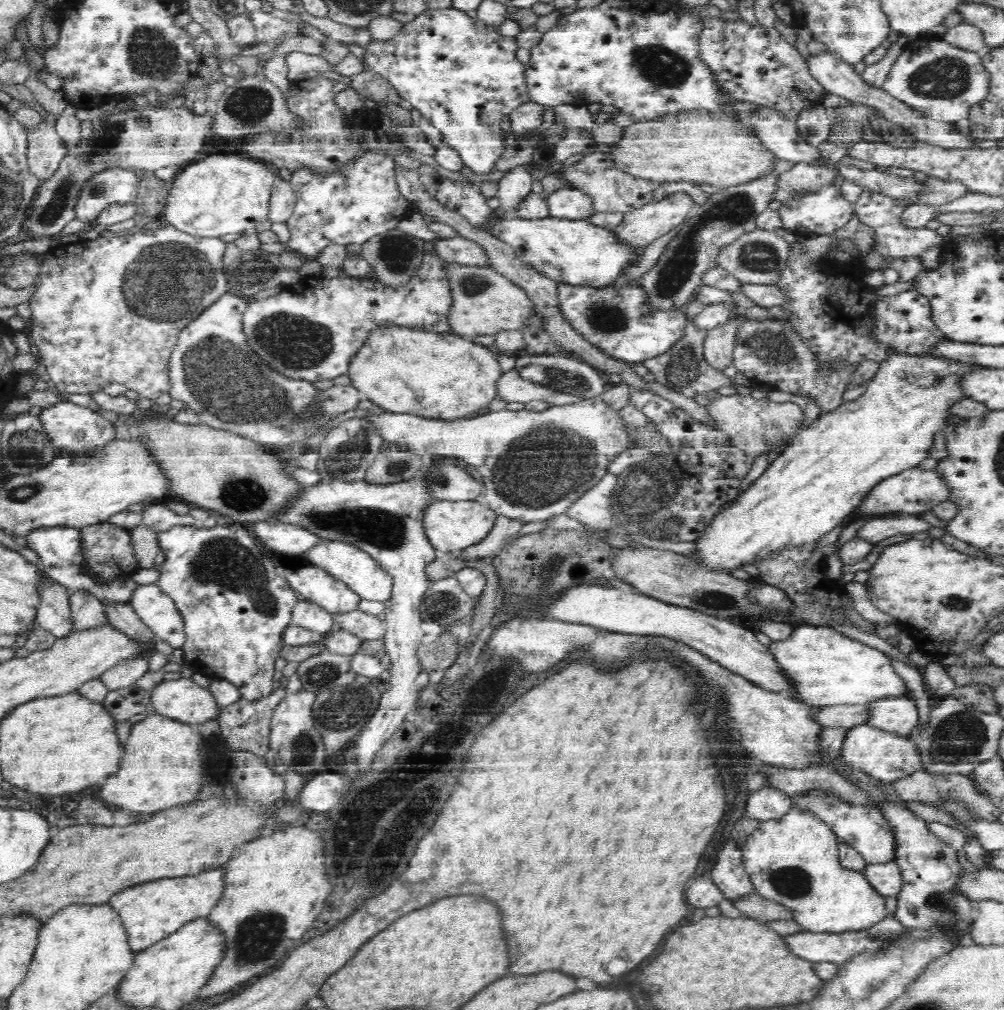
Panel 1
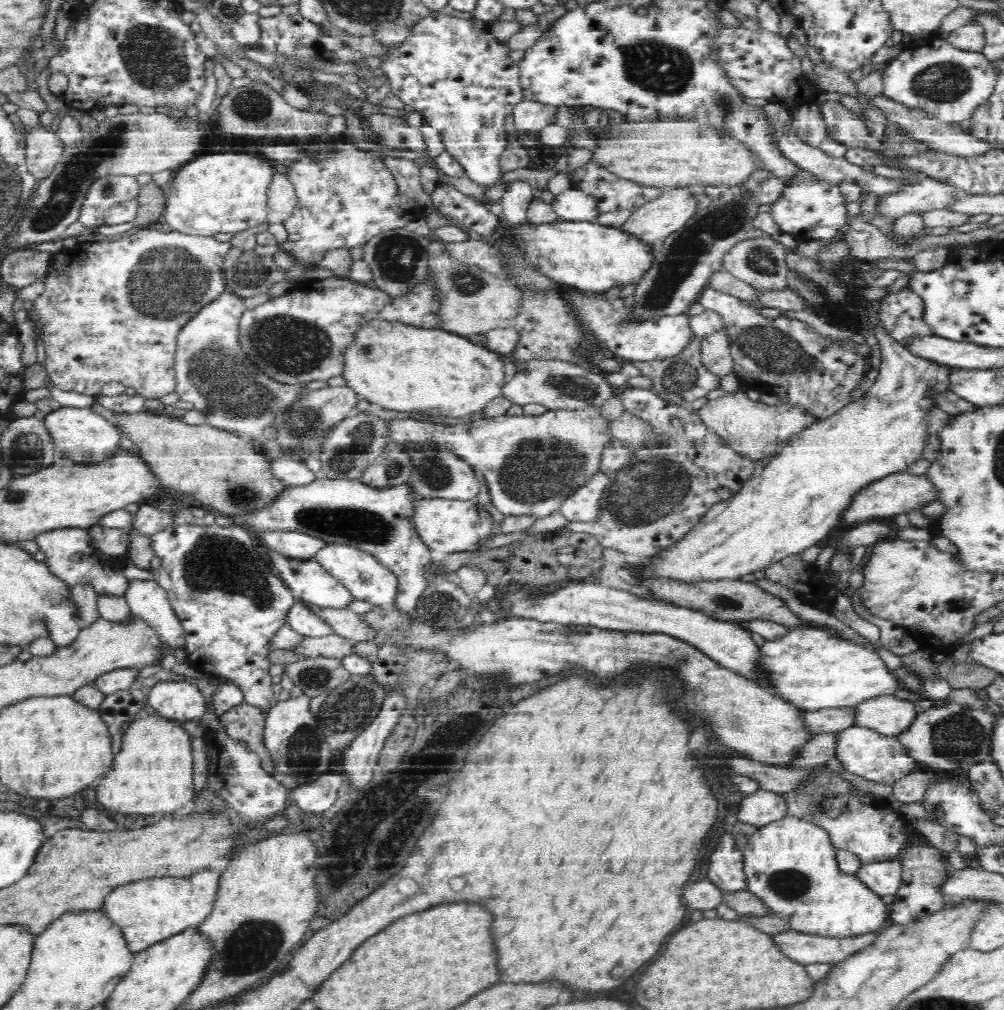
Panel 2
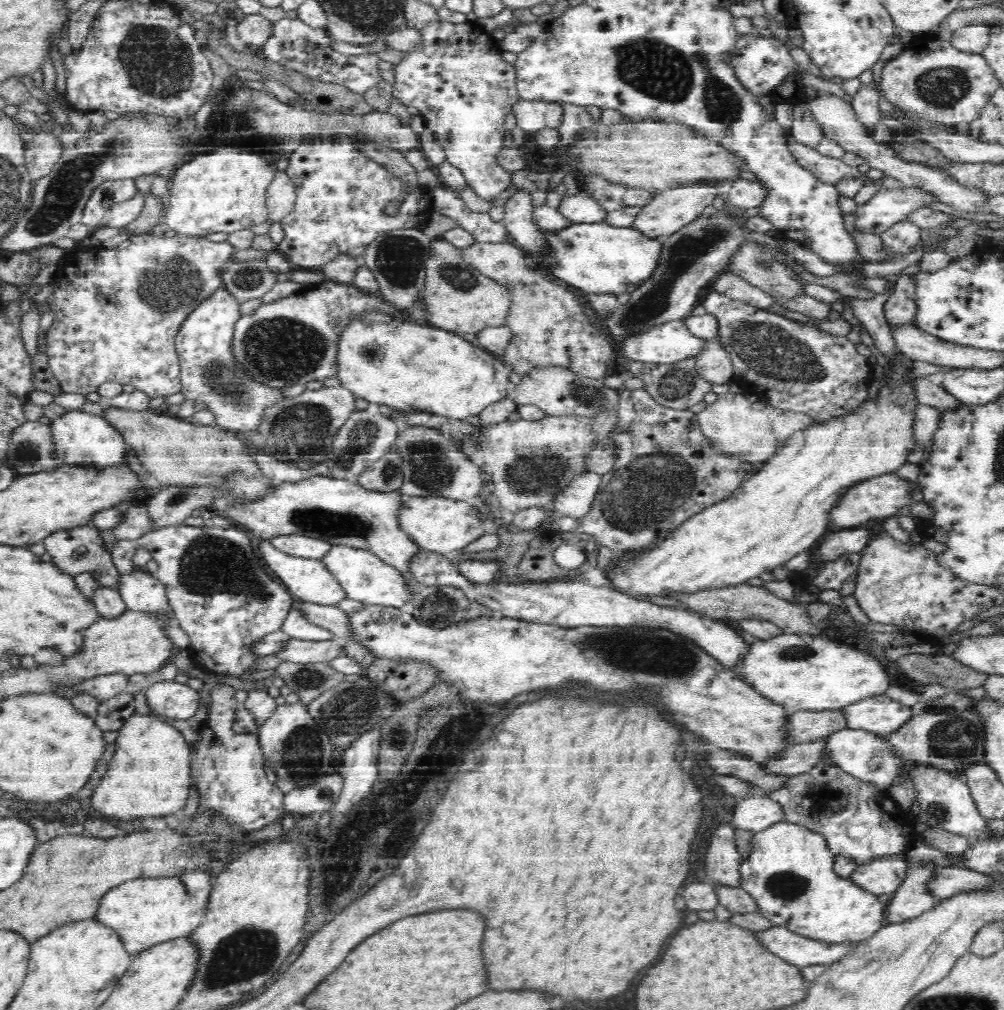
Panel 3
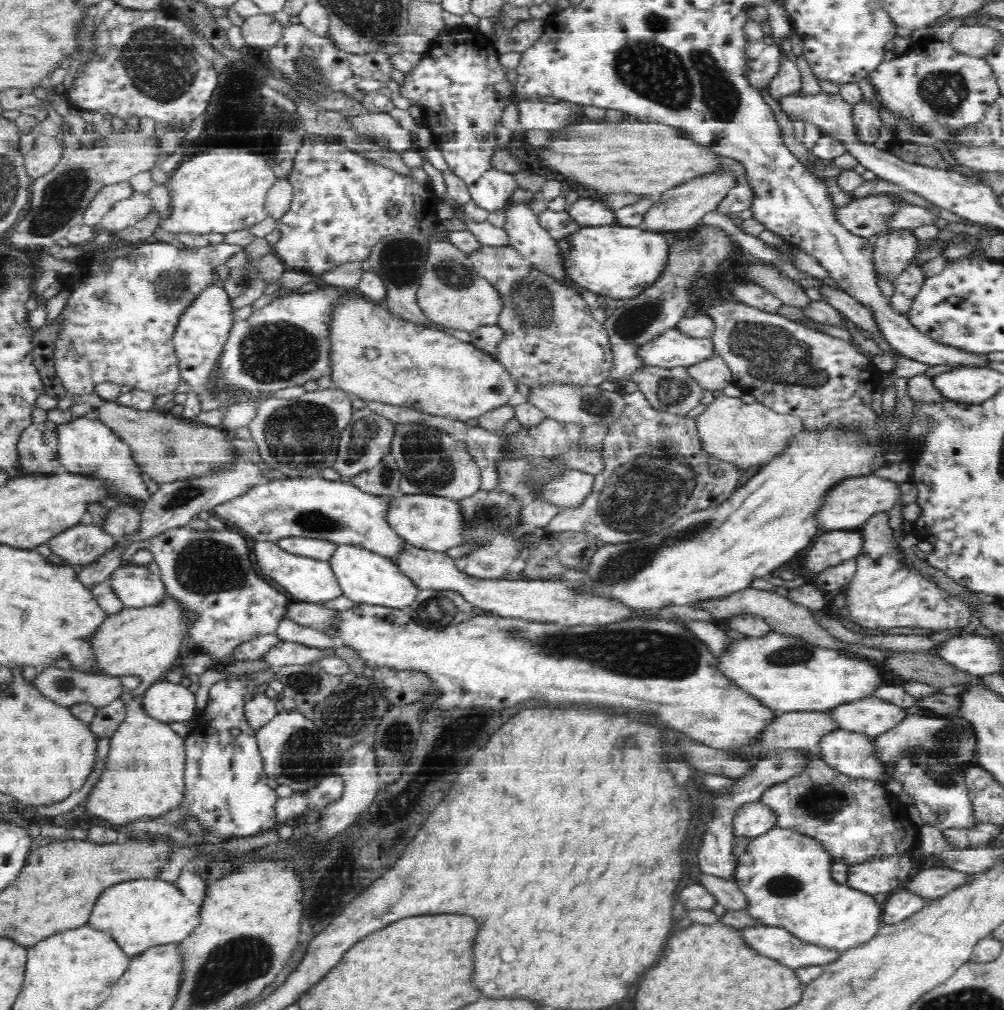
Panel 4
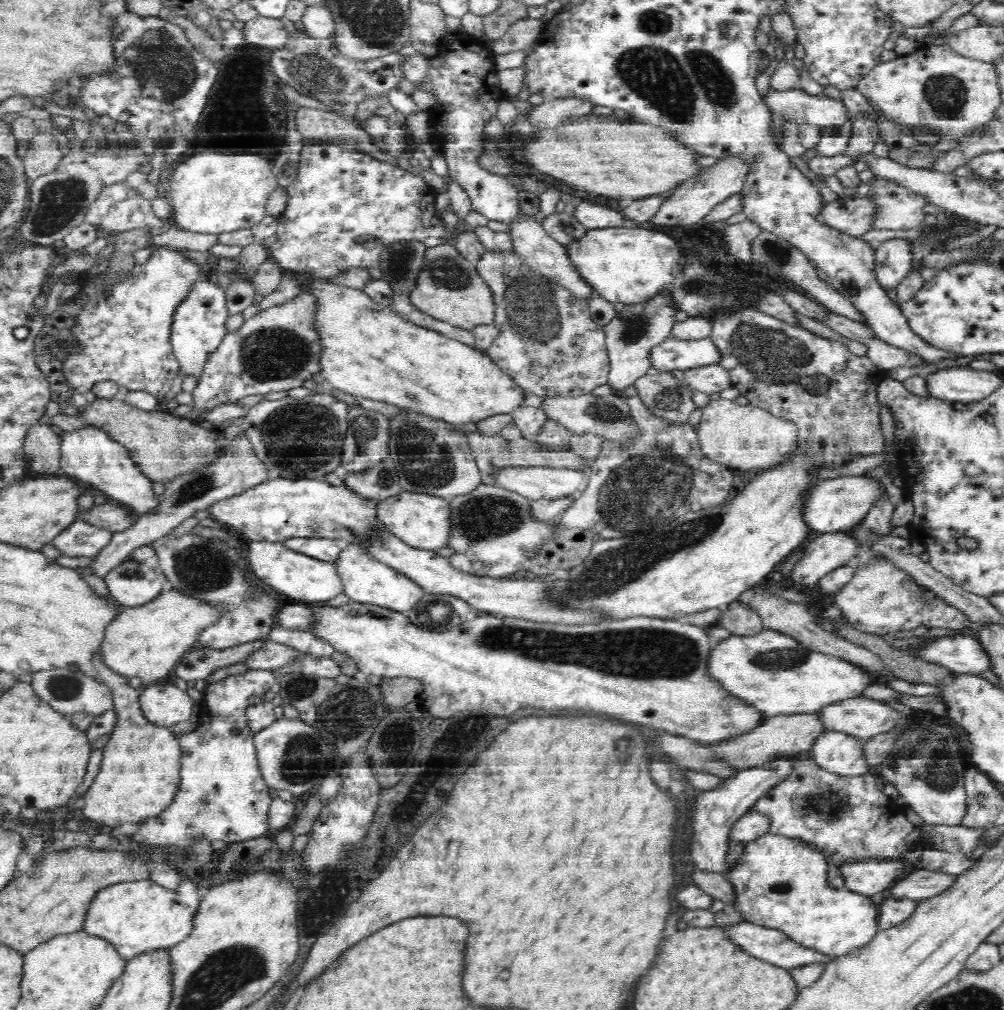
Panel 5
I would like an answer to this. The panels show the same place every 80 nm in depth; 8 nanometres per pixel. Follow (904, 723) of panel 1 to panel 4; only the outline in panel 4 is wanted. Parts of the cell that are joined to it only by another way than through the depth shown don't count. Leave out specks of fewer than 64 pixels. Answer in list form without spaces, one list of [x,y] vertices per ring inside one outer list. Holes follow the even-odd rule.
[[[872,695],[832,709],[839,728],[877,737],[906,718],[906,709]]]

